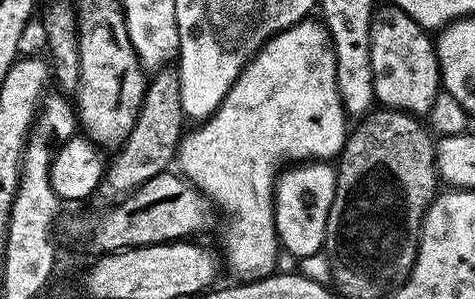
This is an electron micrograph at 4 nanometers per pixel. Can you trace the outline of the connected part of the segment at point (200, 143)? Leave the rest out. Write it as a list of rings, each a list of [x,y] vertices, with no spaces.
[[[308,16],[302,22],[298,22],[296,26],[283,30],[280,34],[273,35],[262,48],[255,53],[254,58],[248,62],[243,71],[239,73],[239,78],[231,85],[231,88],[225,100],[210,118],[200,121],[195,131],[186,133],[182,142],[179,143],[179,153],[177,155],[177,170],[182,177],[193,183],[208,200],[216,207],[219,206],[225,213],[231,217],[227,227],[223,230],[223,254],[225,266],[231,269],[232,279],[238,280],[240,283],[259,282],[263,278],[267,278],[270,274],[276,273],[279,262],[279,254],[281,255],[281,247],[279,237],[275,231],[275,184],[277,175],[281,168],[288,164],[302,164],[305,162],[313,162],[316,160],[335,160],[338,159],[339,153],[343,151],[343,146],[347,142],[349,133],[348,115],[343,108],[343,101],[339,95],[337,88],[337,64],[335,63],[335,49],[331,47],[331,37],[327,34],[327,27],[322,21],[316,20],[314,17]]]

